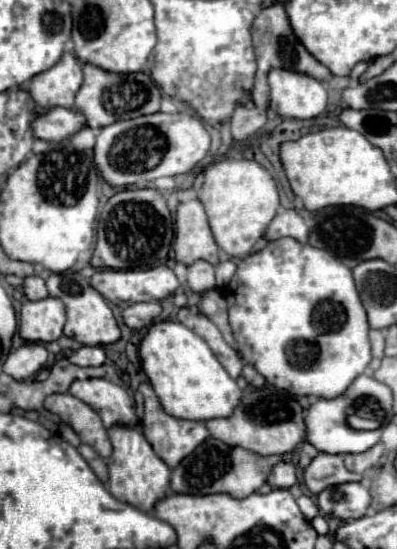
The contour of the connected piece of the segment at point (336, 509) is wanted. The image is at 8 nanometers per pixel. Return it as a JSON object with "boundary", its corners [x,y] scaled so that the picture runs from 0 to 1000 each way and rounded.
{"boundary":[[[907,880],[826,887],[801,902],[801,923],[846,945],[907,945],[927,934],[932,898]]]}

